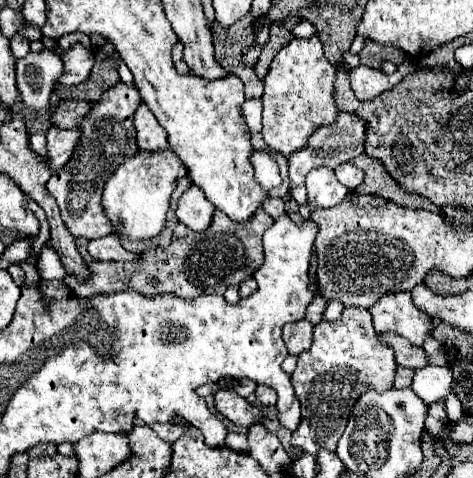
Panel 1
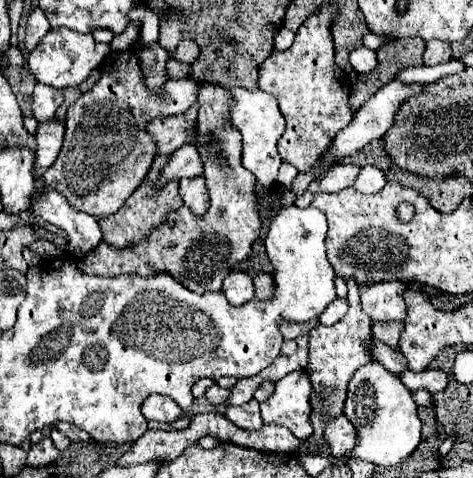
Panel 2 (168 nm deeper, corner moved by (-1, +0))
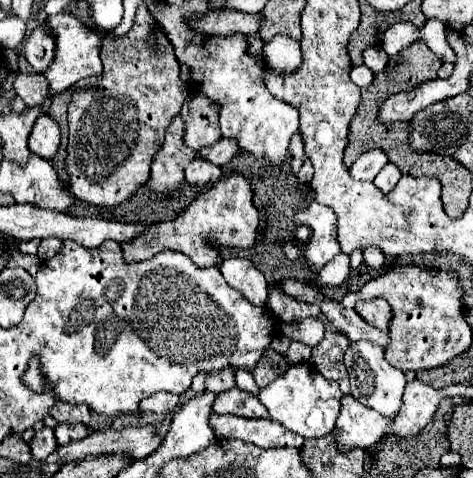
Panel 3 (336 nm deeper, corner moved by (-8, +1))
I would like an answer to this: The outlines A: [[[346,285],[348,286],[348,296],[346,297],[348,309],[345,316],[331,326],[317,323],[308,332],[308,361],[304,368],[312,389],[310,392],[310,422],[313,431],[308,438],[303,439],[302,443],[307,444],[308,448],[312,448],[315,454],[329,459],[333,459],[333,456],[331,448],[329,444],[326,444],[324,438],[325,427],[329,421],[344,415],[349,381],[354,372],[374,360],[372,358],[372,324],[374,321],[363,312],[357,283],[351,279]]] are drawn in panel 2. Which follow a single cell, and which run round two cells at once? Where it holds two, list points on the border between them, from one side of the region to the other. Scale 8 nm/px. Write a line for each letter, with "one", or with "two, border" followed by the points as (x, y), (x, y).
A: one

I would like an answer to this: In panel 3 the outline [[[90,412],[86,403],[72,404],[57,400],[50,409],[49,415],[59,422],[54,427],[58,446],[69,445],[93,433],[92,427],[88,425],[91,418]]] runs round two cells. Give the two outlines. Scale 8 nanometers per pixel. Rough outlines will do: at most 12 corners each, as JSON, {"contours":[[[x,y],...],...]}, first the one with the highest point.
{"contours":[[[62,400],[50,409],[59,423],[90,423],[86,403]],[[58,423],[58,446],[85,439],[92,427],[85,423]]]}

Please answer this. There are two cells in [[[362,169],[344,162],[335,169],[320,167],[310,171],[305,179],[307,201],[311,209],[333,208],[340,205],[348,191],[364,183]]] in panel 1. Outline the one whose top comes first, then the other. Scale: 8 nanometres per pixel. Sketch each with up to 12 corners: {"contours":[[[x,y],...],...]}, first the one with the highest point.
{"contours":[[[344,162],[334,169],[349,191],[364,183],[362,169]],[[320,167],[305,179],[311,209],[333,208],[348,195],[334,169]]]}

